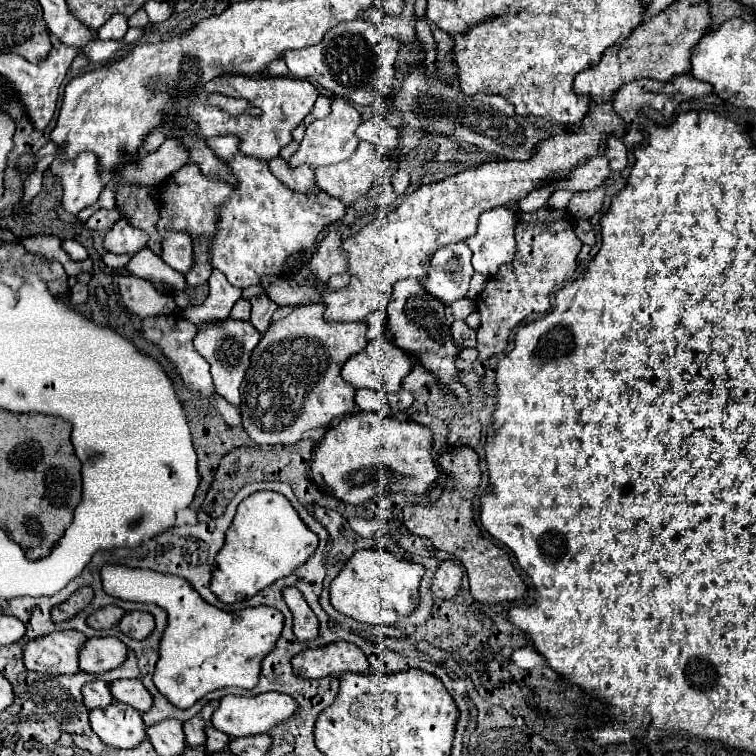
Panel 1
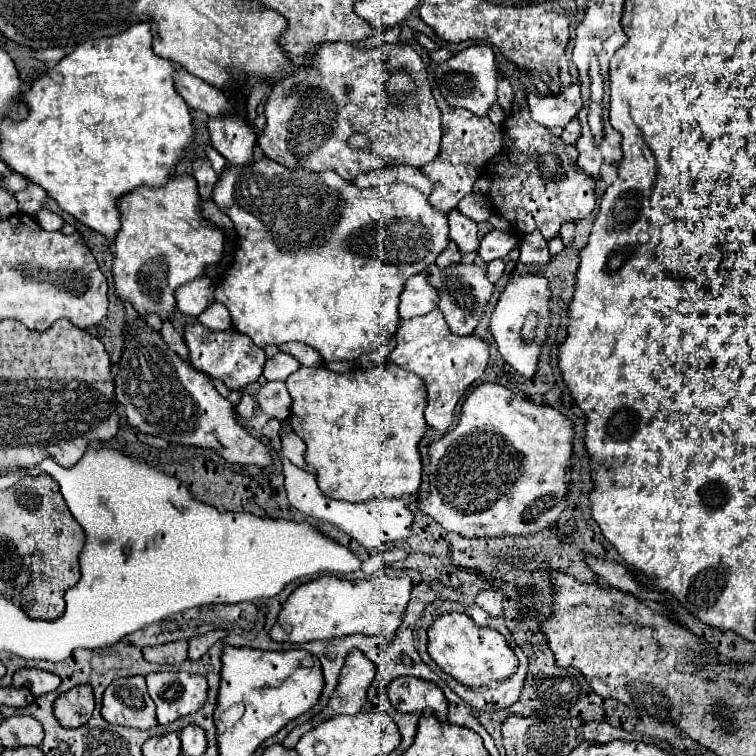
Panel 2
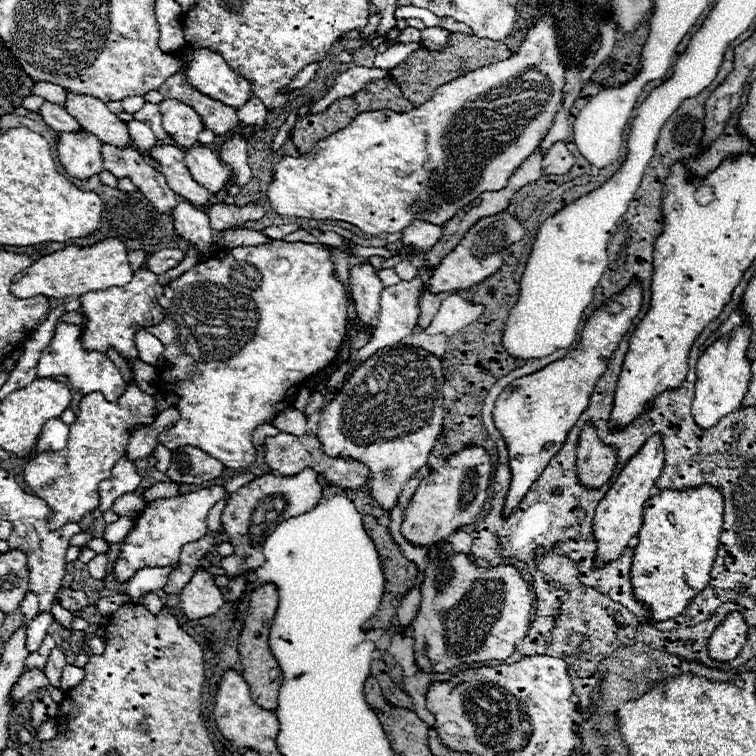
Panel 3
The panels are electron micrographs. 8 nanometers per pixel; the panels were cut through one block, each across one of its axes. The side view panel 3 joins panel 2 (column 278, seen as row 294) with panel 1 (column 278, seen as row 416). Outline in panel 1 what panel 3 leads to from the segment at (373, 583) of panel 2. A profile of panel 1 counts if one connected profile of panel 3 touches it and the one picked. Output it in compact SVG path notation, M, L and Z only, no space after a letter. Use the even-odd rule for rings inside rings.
M278 492L252 494L238 506L226 542L214 558L210 590L224 604L236 602L238 596L250 598L304 564L316 546L318 536L300 520L286 496Z

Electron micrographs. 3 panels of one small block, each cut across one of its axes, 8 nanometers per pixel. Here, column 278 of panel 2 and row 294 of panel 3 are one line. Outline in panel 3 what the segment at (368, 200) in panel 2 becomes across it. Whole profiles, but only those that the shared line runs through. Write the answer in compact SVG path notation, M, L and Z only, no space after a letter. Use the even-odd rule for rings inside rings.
M274 240L272 244L264 244L264 246L242 246L226 250L226 252L218 252L210 260L196 264L194 268L186 270L180 278L170 282L164 290L164 296L160 298L160 306L166 310L164 312L166 318L158 326L148 328L148 332L154 334L166 346L164 358L170 366L160 372L158 390L164 394L176 392L180 396L180 402L176 404L176 408L180 410L180 420L166 434L160 434L158 442L162 442L168 450L178 450L180 446L196 446L196 448L204 450L206 454L210 454L212 458L220 460L226 468L248 468L254 462L256 448L252 444L252 432L262 422L272 422L270 418L274 418L280 410L284 410L290 404L290 400L286 396L290 390L292 390L292 402L294 402L294 396L296 396L300 384L336 360L338 348L342 346L344 334L348 330L348 308L346 308L344 286L334 278L334 264L330 262L330 252L324 244Z

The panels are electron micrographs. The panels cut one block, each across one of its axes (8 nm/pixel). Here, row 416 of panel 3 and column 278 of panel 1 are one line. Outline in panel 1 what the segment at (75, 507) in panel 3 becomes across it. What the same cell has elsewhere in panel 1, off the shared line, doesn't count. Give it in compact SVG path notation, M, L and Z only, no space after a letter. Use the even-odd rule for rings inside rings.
M224 74L208 82L204 90L198 94L196 104L190 106L192 118L200 126L200 134L210 136L236 136L238 148L246 156L256 156L262 160L276 158L278 152L292 140L292 130L306 118L306 114L312 110L318 90L308 80L294 80L288 76L278 78L250 78L250 76L236 76L236 74ZM210 94L224 94L230 98L244 98L248 100L248 106L260 108L260 114L254 116L250 112L242 112L238 116L226 114L222 108L208 104Z

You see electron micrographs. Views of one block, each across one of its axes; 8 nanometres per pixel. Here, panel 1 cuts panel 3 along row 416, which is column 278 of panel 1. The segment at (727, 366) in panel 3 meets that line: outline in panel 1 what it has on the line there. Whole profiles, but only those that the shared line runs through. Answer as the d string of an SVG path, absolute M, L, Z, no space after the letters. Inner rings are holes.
M266 692L266 694L258 694L250 698L248 696L224 696L220 702L222 704L214 710L210 722L216 730L228 734L230 738L268 734L278 722L288 720L298 710L298 704L294 702L294 698L286 694L278 694L278 692Z

